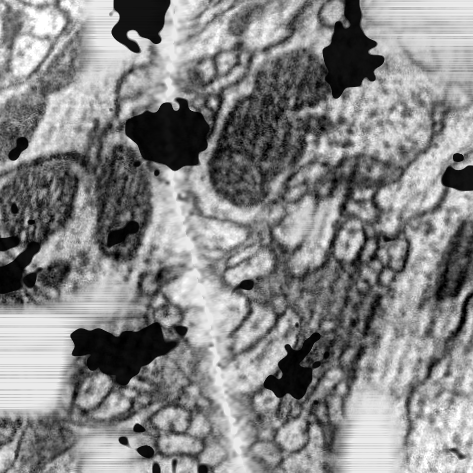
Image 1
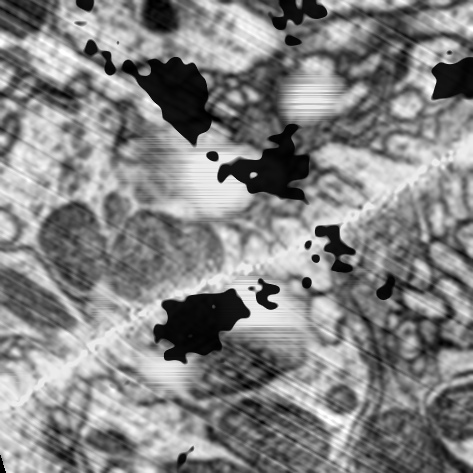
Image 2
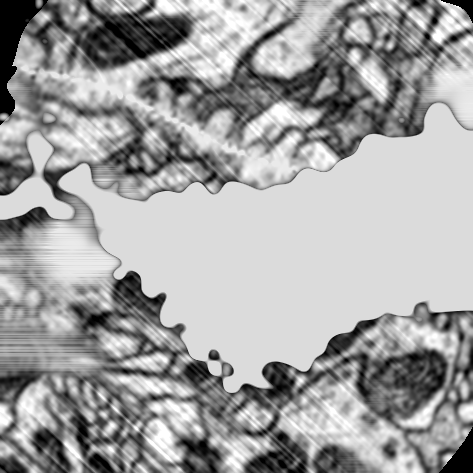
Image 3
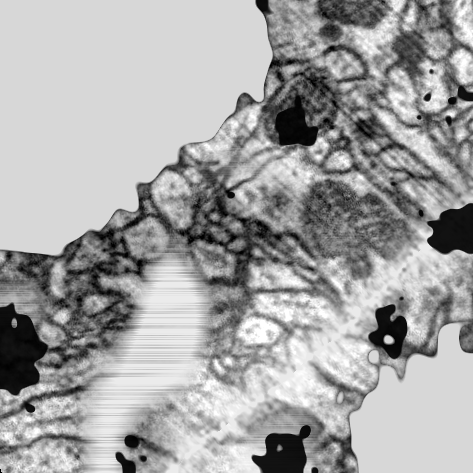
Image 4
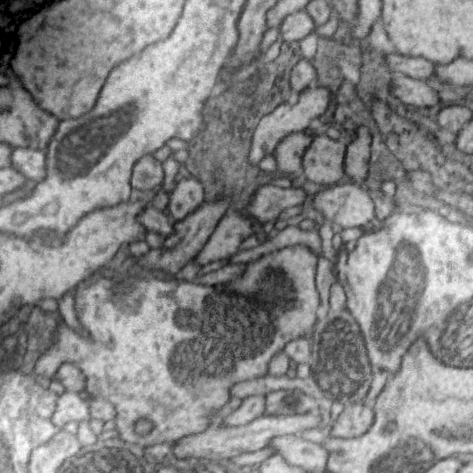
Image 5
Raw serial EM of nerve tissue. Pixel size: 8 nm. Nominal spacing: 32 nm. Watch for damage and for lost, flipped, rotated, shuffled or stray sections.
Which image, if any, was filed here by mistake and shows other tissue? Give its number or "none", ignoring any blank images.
none

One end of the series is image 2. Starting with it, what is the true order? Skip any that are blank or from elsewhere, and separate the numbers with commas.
2, 1, 5, 4, 3

